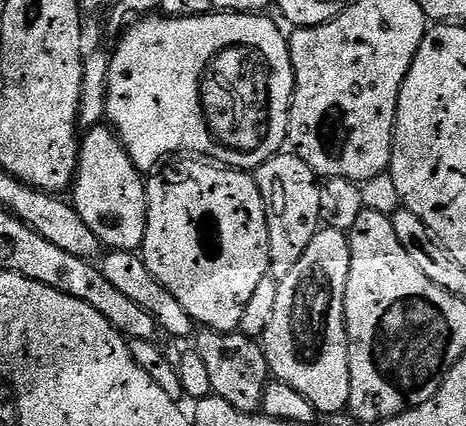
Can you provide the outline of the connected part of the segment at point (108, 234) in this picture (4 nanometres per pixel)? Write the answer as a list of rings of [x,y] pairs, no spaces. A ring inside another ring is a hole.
[[[109,126],[90,128],[80,137],[77,175],[71,185],[71,203],[79,218],[95,230],[106,249],[114,252],[137,252],[145,237],[147,202],[143,174],[131,162],[123,142]]]

